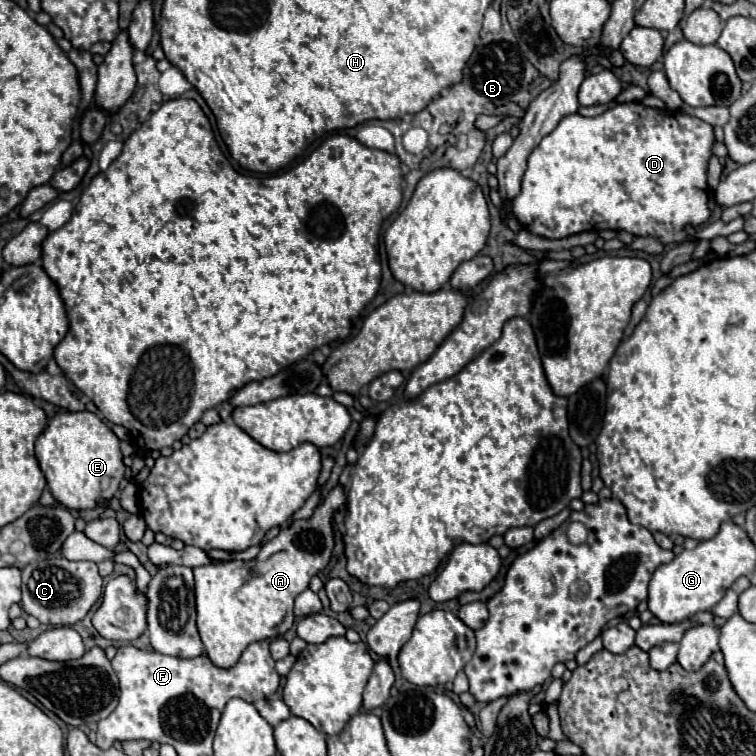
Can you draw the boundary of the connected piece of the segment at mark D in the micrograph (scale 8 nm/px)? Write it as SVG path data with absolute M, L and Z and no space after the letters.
M640 102L618 104L596 118L570 114L530 154L522 192L512 202L514 216L528 232L544 238L564 238L608 226L616 232L626 230L634 236L652 236L662 244L682 242L688 238L682 232L684 224L698 226L710 216L706 206L706 168L712 156L712 142L712 126L700 118L648 108Z

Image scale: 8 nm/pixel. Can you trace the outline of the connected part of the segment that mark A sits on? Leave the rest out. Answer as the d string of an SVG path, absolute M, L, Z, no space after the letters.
M336 486L322 506L318 506L310 520L298 520L290 528L280 530L280 534L272 540L268 540L258 556L254 560L228 560L224 564L208 564L194 568L196 578L196 610L198 610L198 632L200 640L204 644L206 656L212 660L218 668L232 668L244 648L252 642L266 640L266 638L280 638L284 636L292 624L294 624L294 598L308 588L308 582L314 574L318 574L330 560L332 548L334 548L334 536L332 536L332 516L336 510L340 510L346 502L344 490Z

